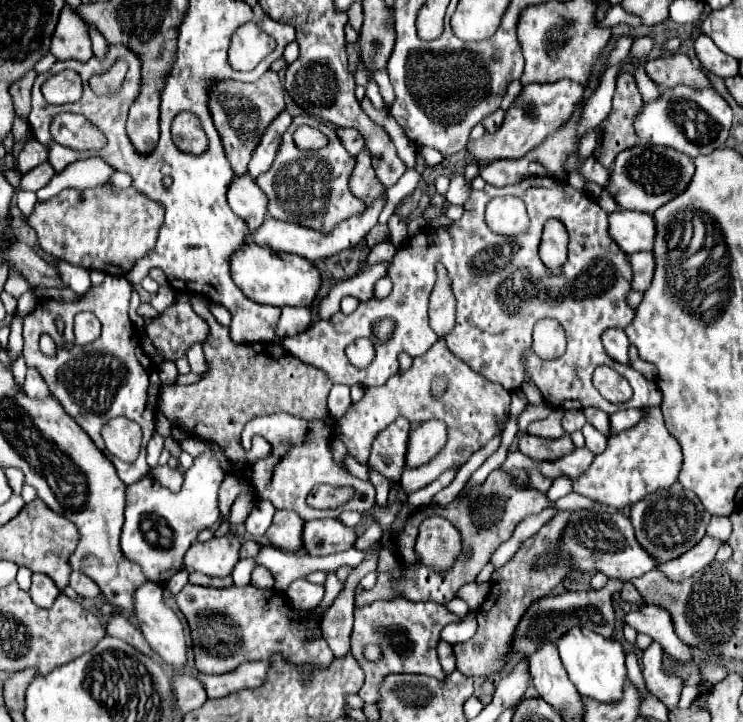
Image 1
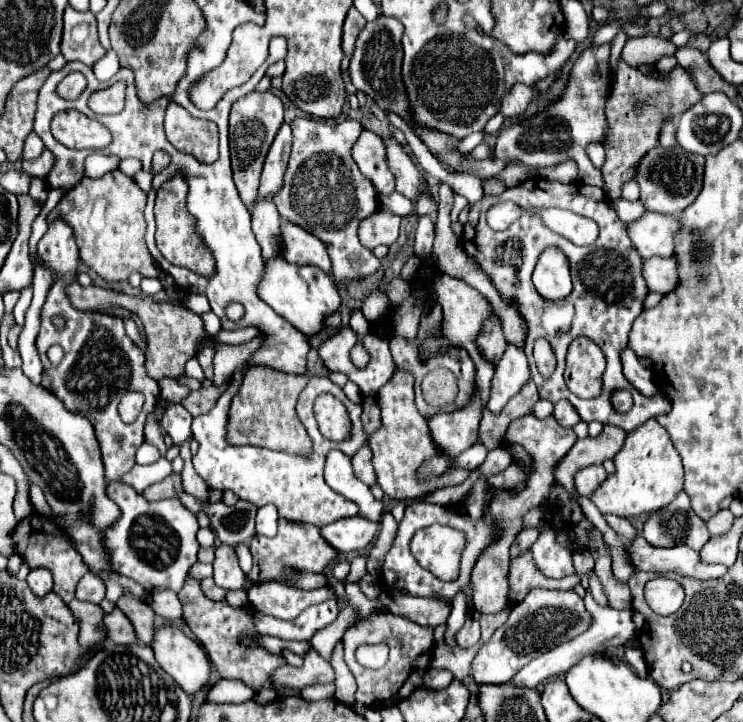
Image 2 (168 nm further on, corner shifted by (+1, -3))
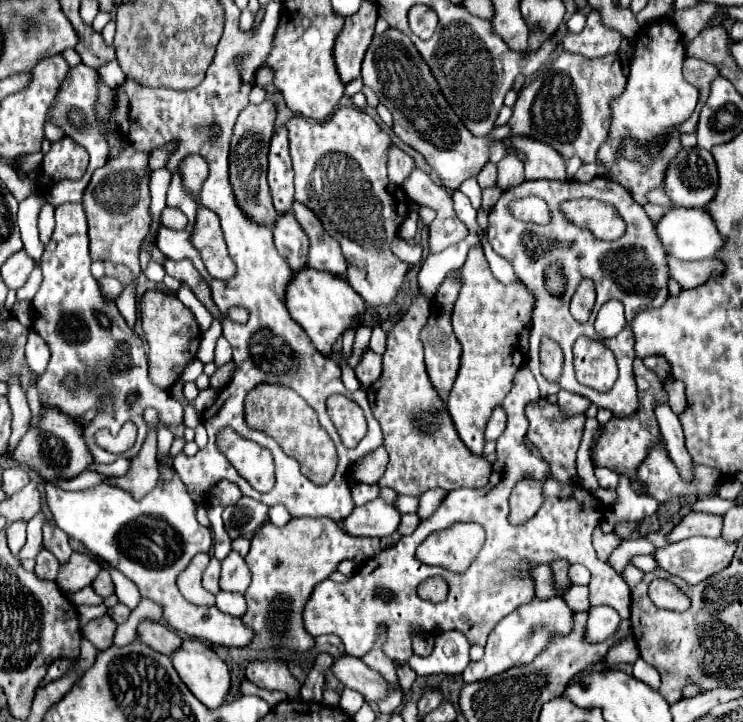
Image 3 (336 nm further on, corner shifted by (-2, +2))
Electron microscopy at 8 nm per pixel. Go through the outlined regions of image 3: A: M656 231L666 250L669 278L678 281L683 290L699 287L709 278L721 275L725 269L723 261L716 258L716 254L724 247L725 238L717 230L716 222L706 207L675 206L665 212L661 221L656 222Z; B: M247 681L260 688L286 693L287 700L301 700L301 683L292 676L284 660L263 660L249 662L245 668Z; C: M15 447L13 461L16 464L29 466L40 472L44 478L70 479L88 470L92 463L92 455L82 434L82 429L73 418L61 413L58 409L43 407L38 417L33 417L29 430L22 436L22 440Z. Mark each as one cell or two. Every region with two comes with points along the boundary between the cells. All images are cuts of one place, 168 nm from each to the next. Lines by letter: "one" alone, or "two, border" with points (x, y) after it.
A: two, border (667, 256), (671, 255), (682, 260), (715, 258)
B: one
C: one

